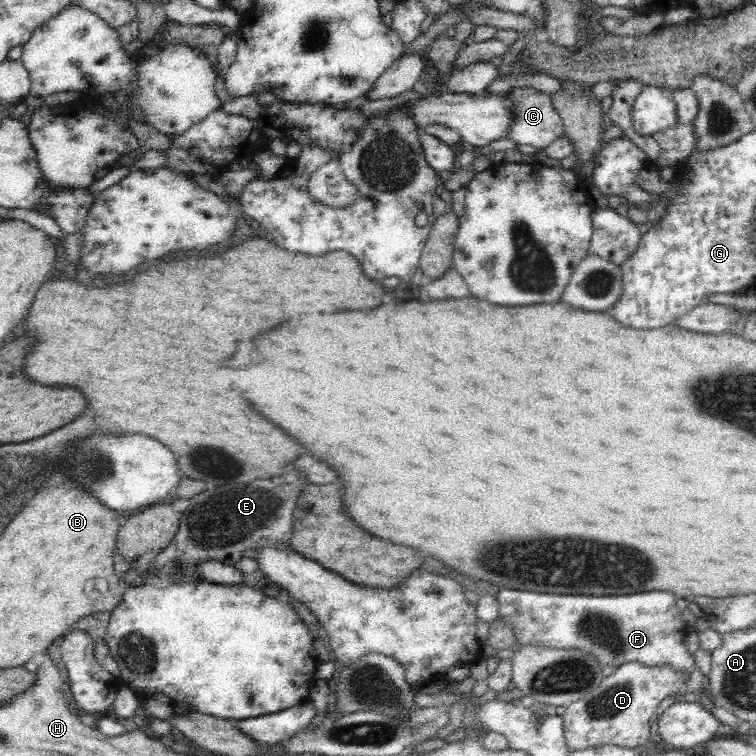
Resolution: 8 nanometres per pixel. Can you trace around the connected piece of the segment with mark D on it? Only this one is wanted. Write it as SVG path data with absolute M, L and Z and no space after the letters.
M625 662L618 666L614 674L604 678L596 690L568 705L561 716L565 726L566 744L572 751L602 745L634 749L652 742L656 742L658 746L659 738L650 734L650 720L662 700L686 686L684 677L672 668L647 668L638 662Z

